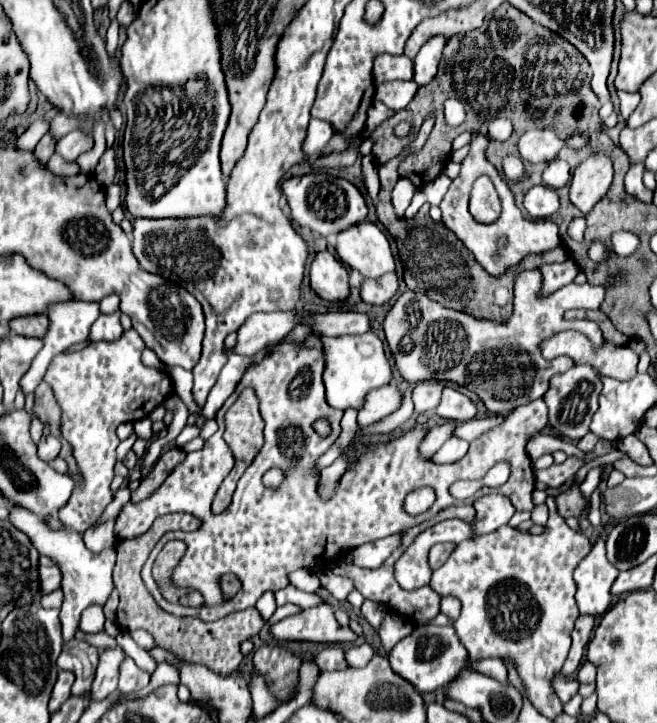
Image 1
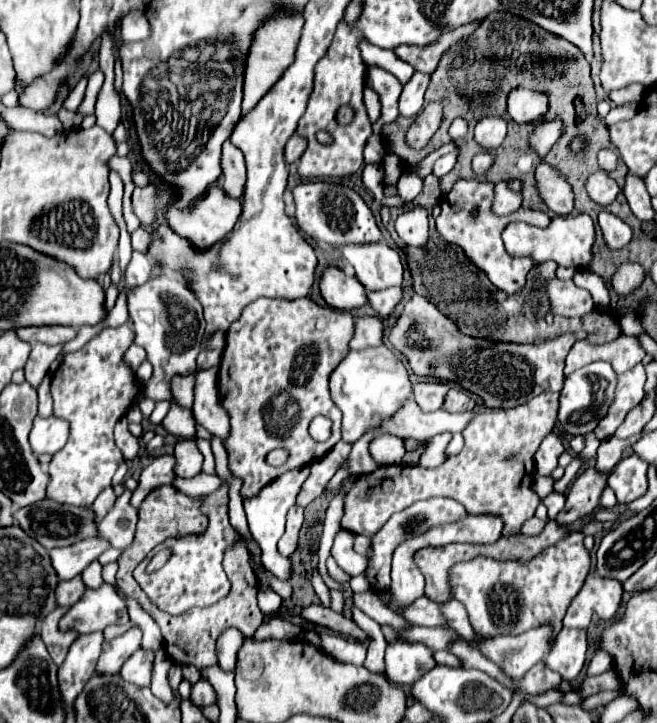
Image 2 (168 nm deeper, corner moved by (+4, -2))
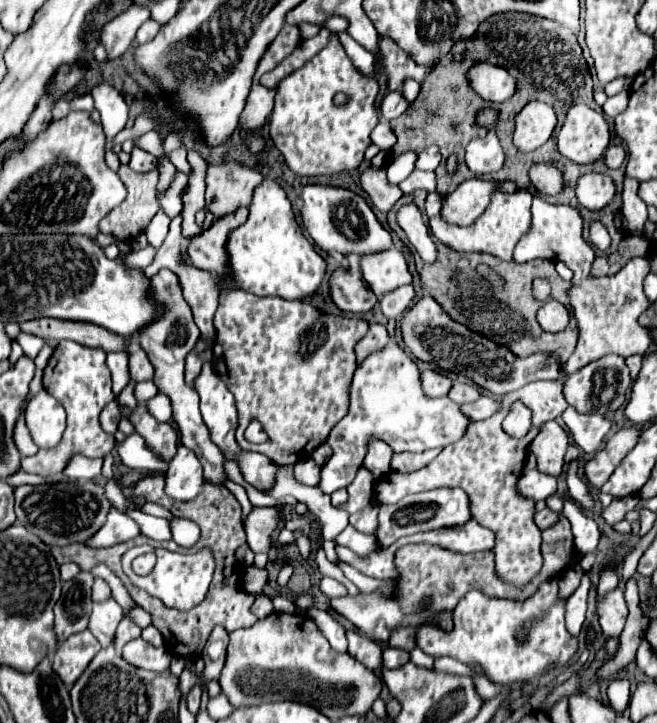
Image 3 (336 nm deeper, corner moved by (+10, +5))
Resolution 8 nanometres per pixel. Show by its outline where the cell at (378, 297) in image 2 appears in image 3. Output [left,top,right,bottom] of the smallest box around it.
[380,285,412,319]

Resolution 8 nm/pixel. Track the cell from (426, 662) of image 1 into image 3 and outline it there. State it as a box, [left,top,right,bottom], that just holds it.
[382,647,410,669]

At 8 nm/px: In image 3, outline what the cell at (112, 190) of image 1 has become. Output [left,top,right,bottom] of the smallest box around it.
[128,145,156,173]

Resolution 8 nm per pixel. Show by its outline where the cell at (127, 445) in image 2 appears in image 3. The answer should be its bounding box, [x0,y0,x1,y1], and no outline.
[100,401,122,433]

